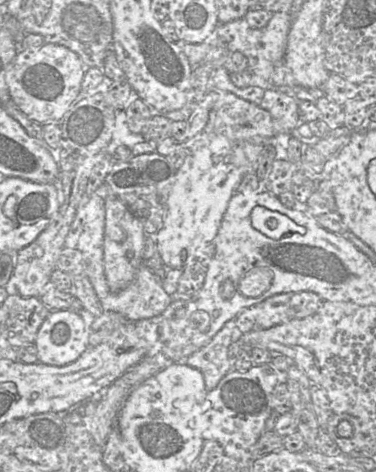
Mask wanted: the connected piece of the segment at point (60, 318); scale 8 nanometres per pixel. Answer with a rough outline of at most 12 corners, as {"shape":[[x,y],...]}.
{"shape":[[51,311],[34,342],[37,363],[63,366],[89,347],[94,318]]}

